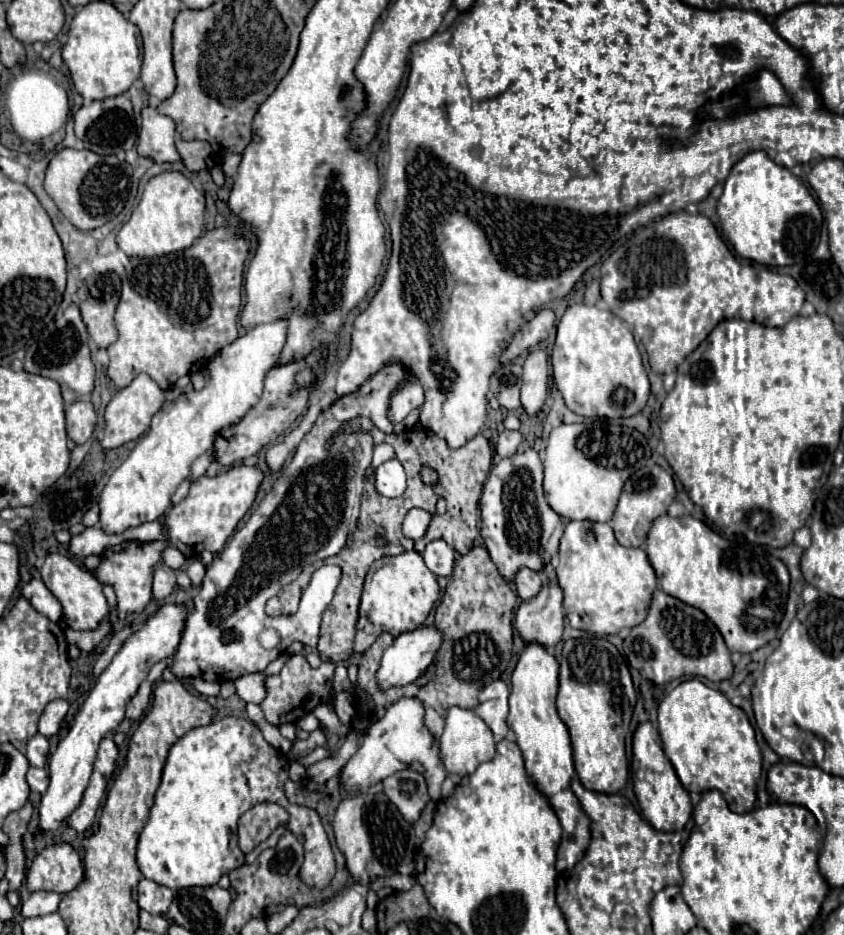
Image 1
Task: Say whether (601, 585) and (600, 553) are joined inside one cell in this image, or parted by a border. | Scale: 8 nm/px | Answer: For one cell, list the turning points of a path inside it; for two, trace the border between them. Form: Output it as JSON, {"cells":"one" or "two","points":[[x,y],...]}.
{"cells":"one","points":[[601,568]]}

